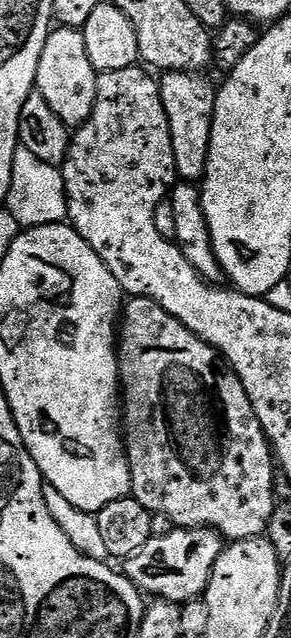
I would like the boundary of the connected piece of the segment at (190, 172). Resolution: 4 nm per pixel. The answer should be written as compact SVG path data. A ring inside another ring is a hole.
M173 70L159 79L162 104L172 133L176 173L184 180L203 179L208 166L208 149L212 135L212 117L216 107L217 87L200 72ZM196 178L196 179L192 179Z

